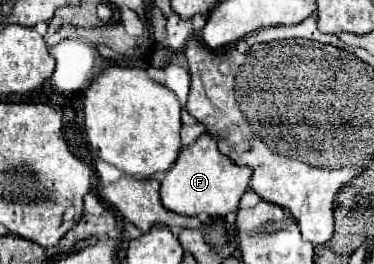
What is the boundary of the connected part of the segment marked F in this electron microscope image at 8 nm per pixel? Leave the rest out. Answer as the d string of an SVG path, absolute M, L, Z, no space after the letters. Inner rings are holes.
M204 132L192 146L182 148L174 166L166 172L160 188L160 200L166 210L172 210L180 216L210 216L214 220L226 218L230 212L236 212L240 200L250 184L252 170L248 166L236 166L226 158L214 138Z

